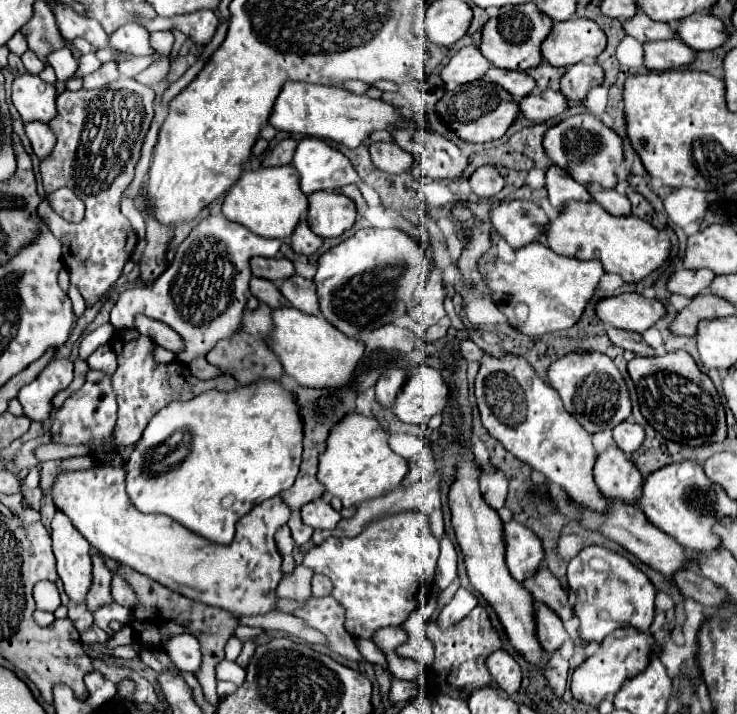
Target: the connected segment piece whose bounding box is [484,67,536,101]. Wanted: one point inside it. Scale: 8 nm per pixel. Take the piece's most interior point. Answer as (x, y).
(518, 83)

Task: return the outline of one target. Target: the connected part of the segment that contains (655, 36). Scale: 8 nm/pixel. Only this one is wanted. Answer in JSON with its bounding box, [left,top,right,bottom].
[622,13,678,43]

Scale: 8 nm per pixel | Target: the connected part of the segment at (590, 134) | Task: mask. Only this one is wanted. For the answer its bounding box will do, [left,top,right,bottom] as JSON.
[544,113,624,189]

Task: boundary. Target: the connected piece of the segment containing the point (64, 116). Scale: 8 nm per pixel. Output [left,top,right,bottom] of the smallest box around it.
[38,79,154,307]

